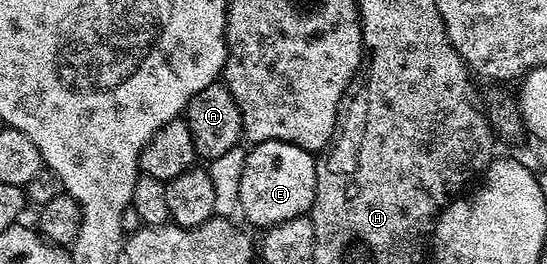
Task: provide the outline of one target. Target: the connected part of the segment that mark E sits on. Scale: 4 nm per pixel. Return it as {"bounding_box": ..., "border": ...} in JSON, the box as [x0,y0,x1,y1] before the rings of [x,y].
{"bounding_box":[241,140,319,230],"border":[[[280,140],[254,145],[245,158],[245,170],[241,170],[241,216],[258,230],[266,230],[289,218],[308,215],[315,201],[319,171],[316,157],[301,146]]]}

